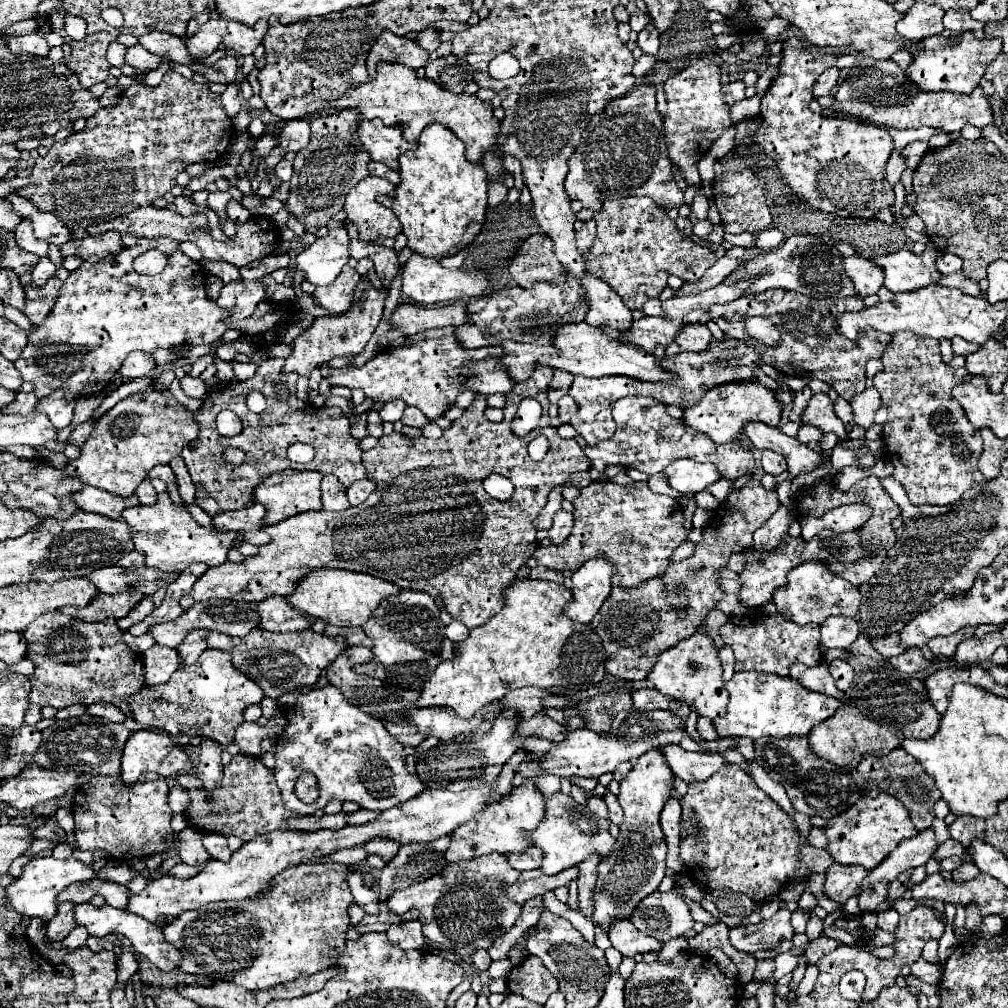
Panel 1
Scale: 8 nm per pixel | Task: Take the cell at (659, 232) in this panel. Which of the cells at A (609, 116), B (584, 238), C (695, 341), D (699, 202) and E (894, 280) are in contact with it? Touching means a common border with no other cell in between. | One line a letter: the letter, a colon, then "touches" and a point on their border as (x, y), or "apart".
A: touches (633, 196)
B: touches (594, 238)
C: apart
D: apart
E: apart

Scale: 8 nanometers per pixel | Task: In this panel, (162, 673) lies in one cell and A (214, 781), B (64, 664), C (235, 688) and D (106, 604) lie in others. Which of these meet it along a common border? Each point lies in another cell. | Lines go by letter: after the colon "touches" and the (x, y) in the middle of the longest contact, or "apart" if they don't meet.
A: apart
B: touches (142, 670)
C: touches (167, 681)
D: apart

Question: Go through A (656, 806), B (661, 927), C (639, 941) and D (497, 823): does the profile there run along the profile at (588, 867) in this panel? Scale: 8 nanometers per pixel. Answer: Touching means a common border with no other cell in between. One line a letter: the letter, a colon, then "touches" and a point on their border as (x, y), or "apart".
A: touches (594, 888)
B: apart
C: apart
D: apart

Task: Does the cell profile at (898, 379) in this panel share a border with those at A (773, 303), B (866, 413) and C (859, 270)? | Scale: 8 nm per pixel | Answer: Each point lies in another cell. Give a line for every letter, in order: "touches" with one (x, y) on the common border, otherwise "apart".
A: touches (887, 346)
B: touches (879, 394)
C: apart

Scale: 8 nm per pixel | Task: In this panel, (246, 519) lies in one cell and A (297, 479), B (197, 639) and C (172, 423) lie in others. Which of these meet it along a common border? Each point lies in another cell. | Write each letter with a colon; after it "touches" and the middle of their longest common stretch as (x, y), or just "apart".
A: touches (265, 510)
B: apart
C: apart

